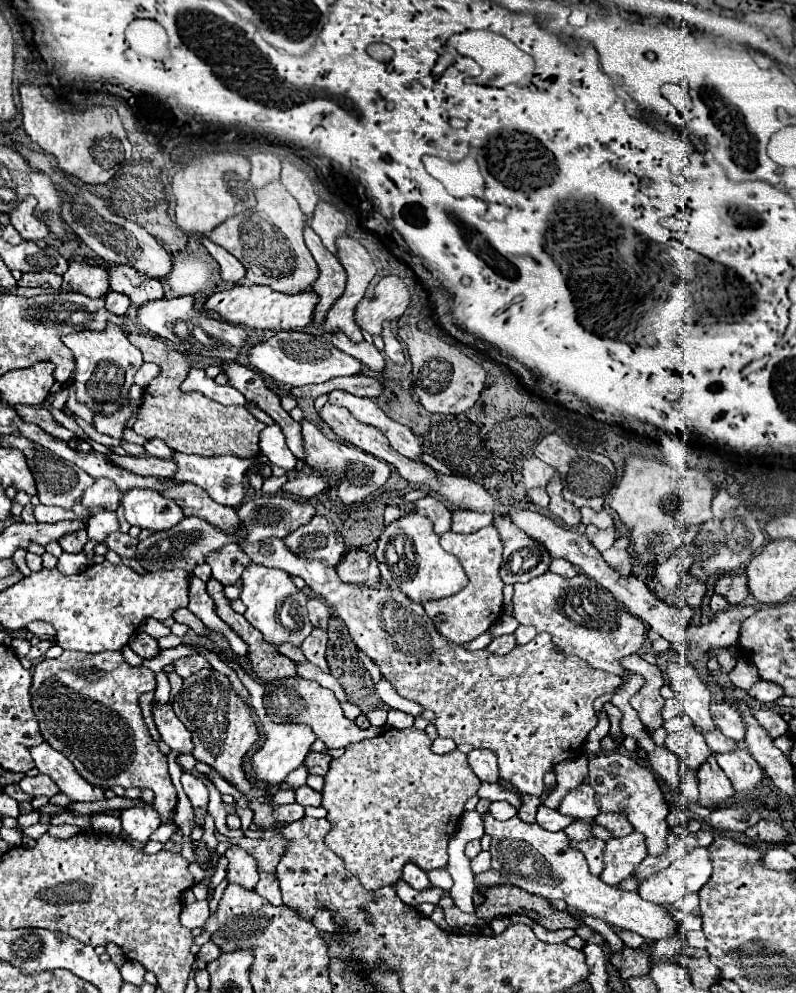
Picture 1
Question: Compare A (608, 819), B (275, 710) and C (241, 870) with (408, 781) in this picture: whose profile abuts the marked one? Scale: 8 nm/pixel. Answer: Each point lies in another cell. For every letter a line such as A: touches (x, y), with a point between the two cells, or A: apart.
A: apart
B: touches (365, 738)
C: apart

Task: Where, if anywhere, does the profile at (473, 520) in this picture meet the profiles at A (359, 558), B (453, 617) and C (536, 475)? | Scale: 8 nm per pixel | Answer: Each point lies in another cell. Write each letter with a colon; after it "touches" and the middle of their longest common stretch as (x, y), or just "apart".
A: apart
B: touches (470, 532)
C: apart

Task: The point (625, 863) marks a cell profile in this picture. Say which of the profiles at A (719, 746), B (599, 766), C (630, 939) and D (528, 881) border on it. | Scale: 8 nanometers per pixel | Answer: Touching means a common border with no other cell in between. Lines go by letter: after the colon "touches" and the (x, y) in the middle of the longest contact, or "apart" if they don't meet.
A: apart
B: touches (644, 839)
C: apart
D: touches (605, 882)

